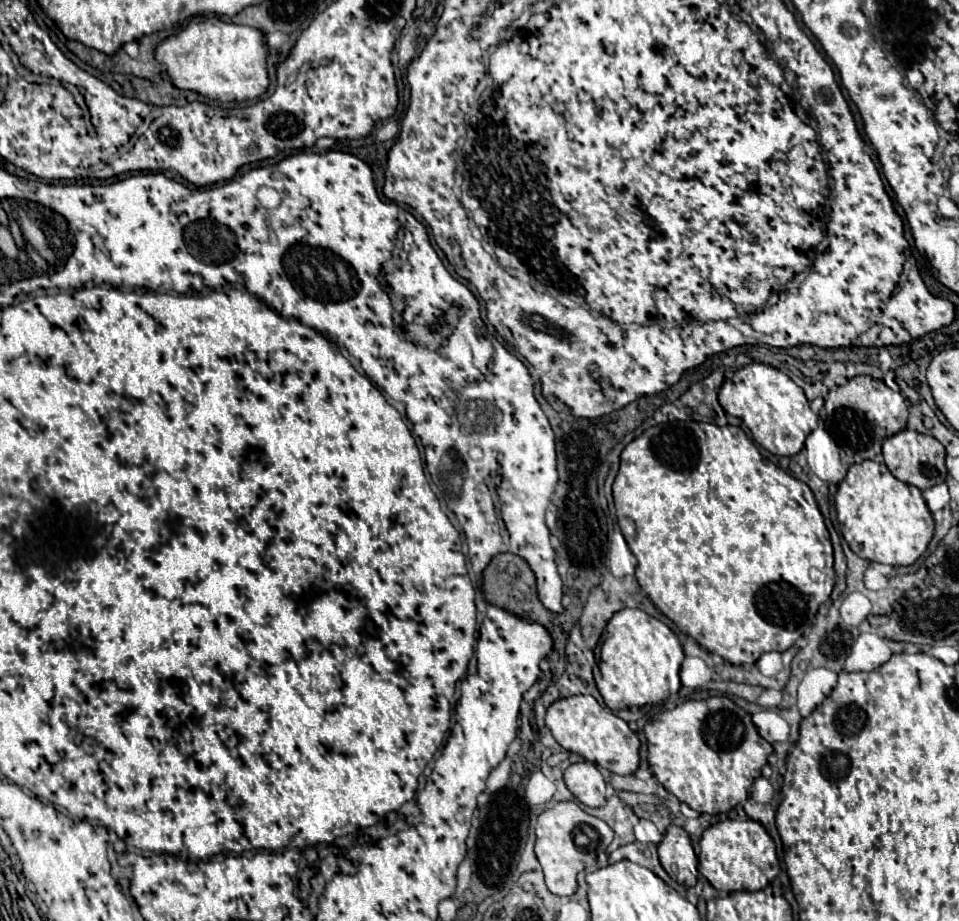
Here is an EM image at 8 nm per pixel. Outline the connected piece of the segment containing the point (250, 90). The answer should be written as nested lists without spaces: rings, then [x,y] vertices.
[[[194,16],[186,28],[168,36],[166,40],[156,44],[156,60],[166,68],[168,80],[182,90],[198,92],[206,98],[218,102],[232,102],[232,100],[248,100],[256,98],[268,88],[268,72],[266,72],[266,44],[262,42],[262,32],[250,26],[238,26],[218,20],[216,16]]]

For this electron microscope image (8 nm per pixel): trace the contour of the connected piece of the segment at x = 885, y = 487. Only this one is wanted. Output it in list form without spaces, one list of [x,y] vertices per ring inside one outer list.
[[[864,460],[862,464],[854,464],[848,468],[846,478],[838,486],[836,494],[836,512],[840,522],[840,532],[854,554],[864,560],[882,562],[890,566],[910,566],[918,560],[918,556],[928,548],[928,542],[934,534],[934,518],[922,498],[922,492],[916,486],[908,486],[892,476],[892,472],[882,462]]]

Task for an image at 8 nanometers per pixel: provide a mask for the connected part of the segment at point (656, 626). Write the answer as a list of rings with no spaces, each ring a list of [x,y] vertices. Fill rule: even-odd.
[[[624,608],[612,616],[606,626],[606,638],[600,648],[598,670],[602,680],[598,690],[604,704],[614,712],[630,706],[646,706],[666,700],[670,694],[680,690],[680,664],[684,650],[678,636],[658,618],[644,610]]]

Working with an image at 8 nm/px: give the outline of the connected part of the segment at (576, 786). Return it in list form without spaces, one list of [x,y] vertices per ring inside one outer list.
[[[592,762],[570,764],[564,772],[564,782],[578,802],[592,808],[606,804],[606,780]]]

